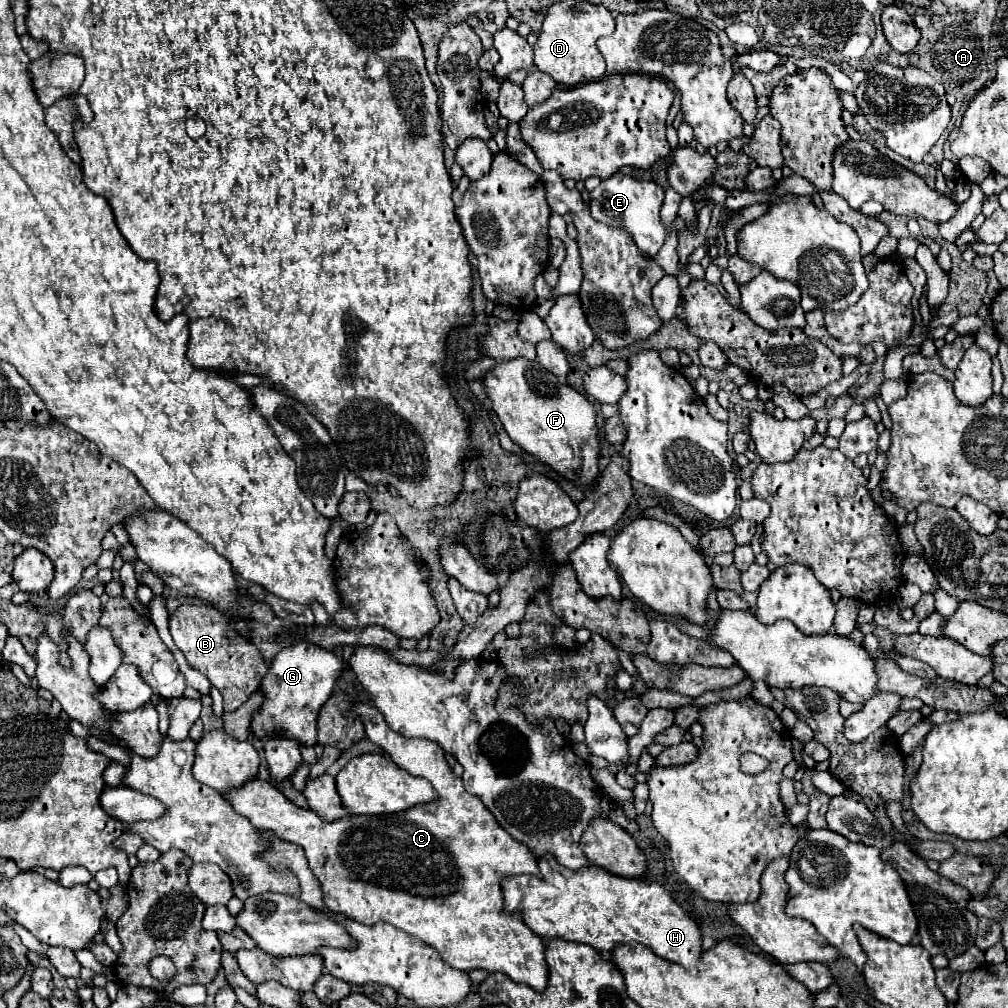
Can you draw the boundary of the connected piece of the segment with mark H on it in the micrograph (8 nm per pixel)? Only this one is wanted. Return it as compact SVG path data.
M554 855L538 859L544 879L530 875L506 877L502 891L506 907L520 911L524 923L542 939L564 939L590 945L610 953L618 945L642 943L658 957L678 963L690 971L698 969L702 957L702 933L696 921L670 897L670 893L646 879L620 879L602 867L578 871L562 867Z

